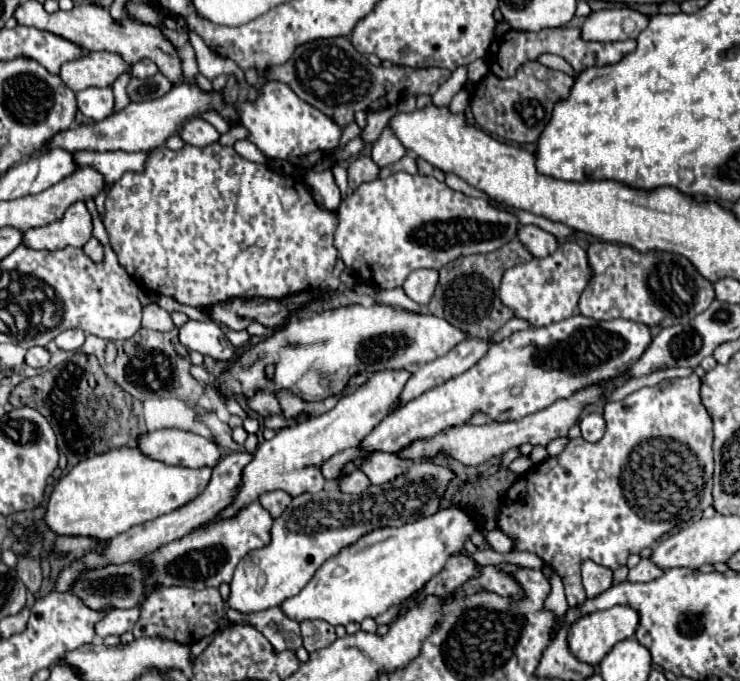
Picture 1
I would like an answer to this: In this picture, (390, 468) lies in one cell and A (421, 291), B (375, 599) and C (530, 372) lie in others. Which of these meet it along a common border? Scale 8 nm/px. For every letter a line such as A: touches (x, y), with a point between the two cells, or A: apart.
A: apart
B: apart
C: touches (382, 451)

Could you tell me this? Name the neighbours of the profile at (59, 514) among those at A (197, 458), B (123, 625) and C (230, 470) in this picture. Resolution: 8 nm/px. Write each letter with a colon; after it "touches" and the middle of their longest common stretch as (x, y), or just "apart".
A: touches (170, 464)
B: apart
C: touches (166, 512)

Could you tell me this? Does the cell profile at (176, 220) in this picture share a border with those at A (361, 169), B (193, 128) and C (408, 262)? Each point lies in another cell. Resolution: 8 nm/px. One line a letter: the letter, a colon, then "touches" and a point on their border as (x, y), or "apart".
A: apart
B: touches (201, 146)
C: touches (333, 234)

